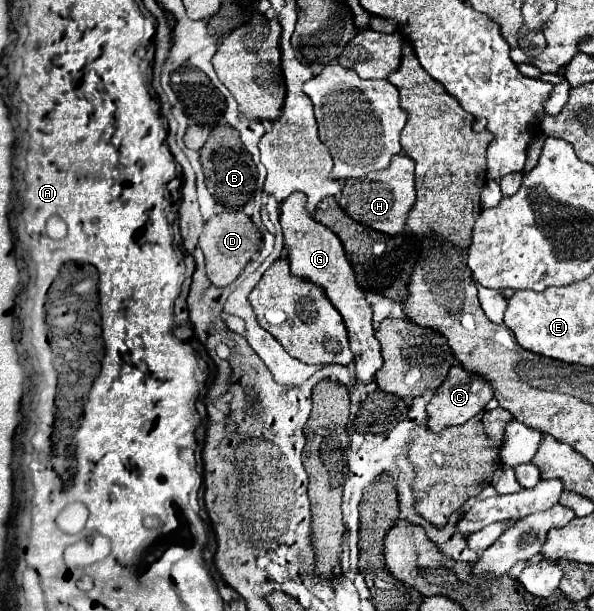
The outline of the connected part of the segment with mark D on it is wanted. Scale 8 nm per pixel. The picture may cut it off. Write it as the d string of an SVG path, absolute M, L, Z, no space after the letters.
M223 212L223 214L217 214L205 222L205 228L199 236L199 248L205 254L207 278L215 286L229 286L241 274L245 264L259 252L261 232L251 222L251 218L245 216L243 212Z

